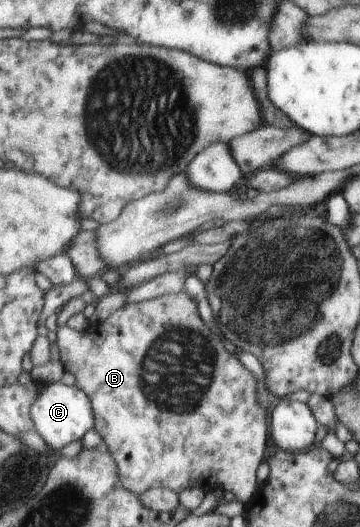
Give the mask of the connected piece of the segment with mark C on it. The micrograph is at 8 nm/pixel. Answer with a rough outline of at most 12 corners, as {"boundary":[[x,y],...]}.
{"boundary":[[77,383],[42,387],[37,431],[55,450],[96,429],[93,401]]}

